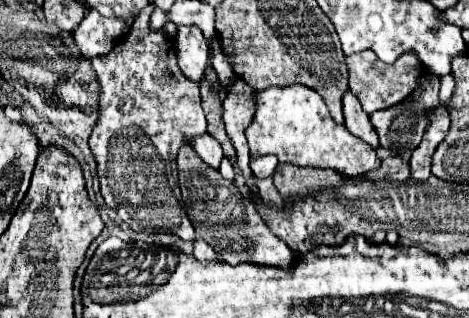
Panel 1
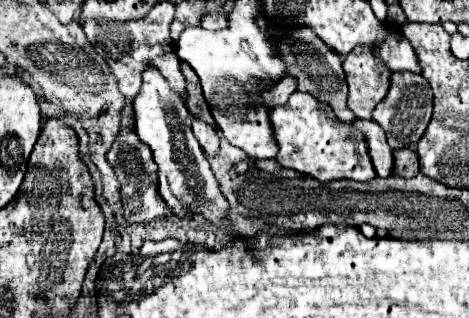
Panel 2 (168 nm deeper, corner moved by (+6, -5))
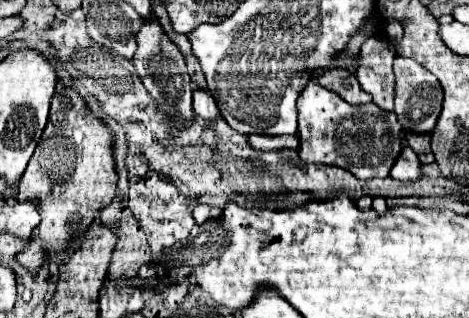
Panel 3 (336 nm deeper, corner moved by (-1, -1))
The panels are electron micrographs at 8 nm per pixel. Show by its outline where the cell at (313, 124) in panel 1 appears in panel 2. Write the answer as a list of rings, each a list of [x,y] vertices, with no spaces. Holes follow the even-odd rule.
[[[294,92],[284,106],[272,108],[270,124],[274,130],[274,140],[278,144],[276,160],[284,168],[298,170],[304,176],[316,178],[320,182],[368,182],[376,176],[368,148],[364,140],[360,140],[360,132],[356,132],[352,124],[338,124],[338,120],[332,116],[332,110],[306,92]]]

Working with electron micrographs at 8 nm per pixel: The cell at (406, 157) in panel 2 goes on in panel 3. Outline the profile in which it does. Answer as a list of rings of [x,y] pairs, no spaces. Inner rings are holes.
[[[407,132],[407,144],[413,148],[413,152],[419,156],[419,160],[423,164],[431,164],[433,152],[431,152],[431,134],[415,134],[415,132]]]

